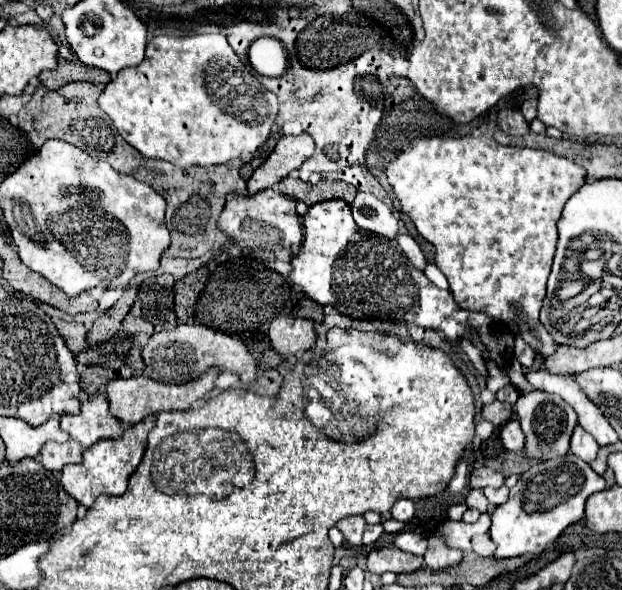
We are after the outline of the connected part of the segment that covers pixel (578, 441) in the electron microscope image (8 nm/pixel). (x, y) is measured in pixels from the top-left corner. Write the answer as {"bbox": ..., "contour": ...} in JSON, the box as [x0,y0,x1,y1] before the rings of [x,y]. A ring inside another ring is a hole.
{"bbox":[570,426,598,462],"contour":[[[576,426],[574,428],[574,434],[572,434],[572,440],[570,440],[570,450],[580,456],[584,462],[592,462],[598,454],[598,444],[596,440],[582,428],[582,426]]]}

